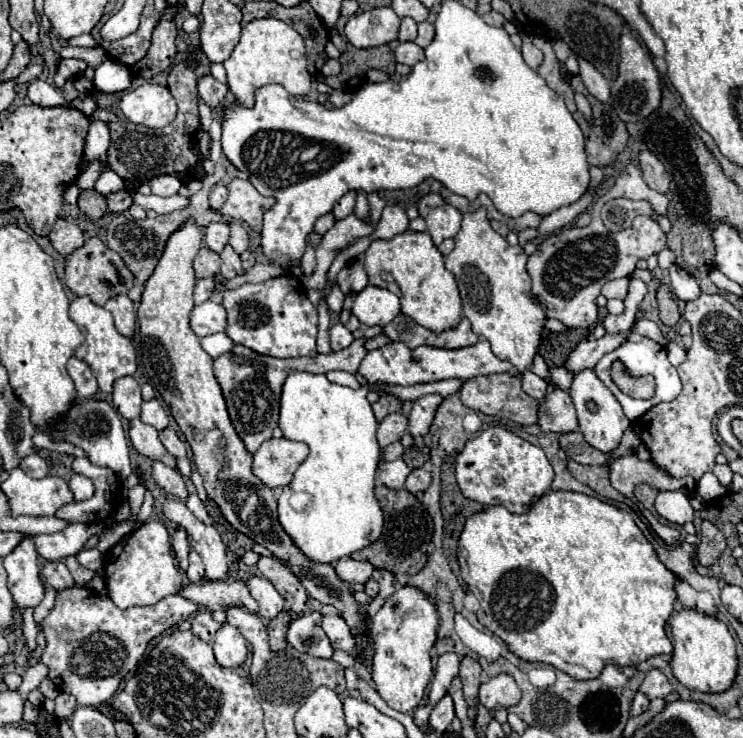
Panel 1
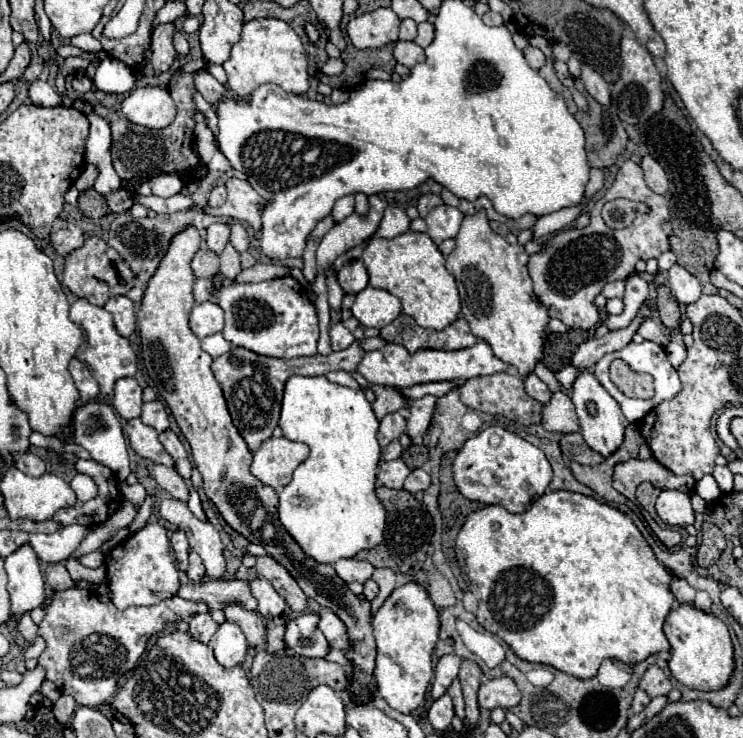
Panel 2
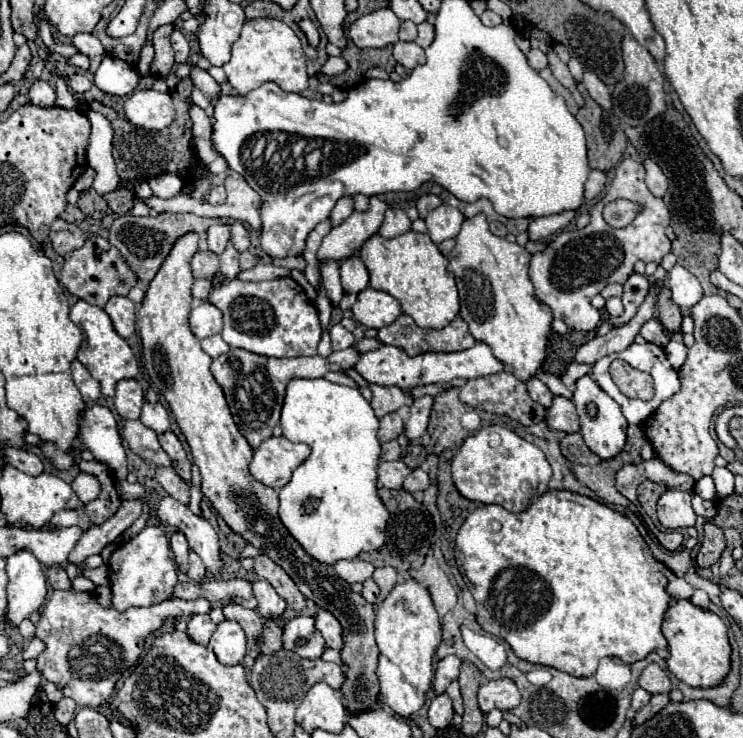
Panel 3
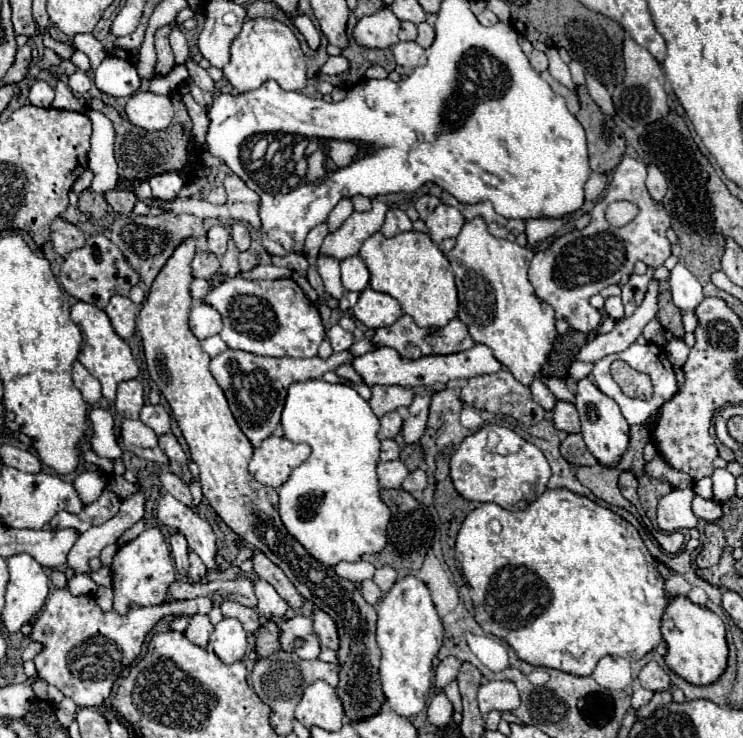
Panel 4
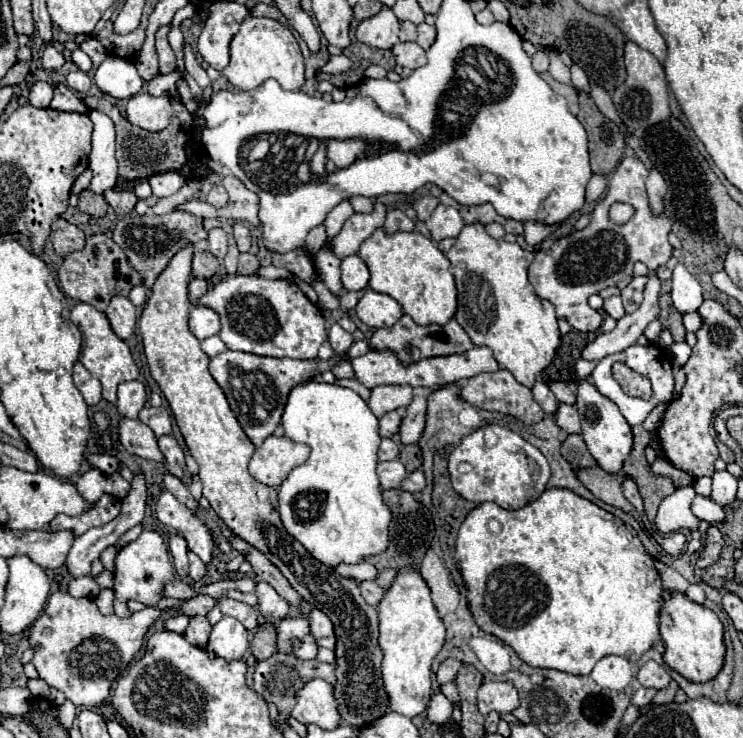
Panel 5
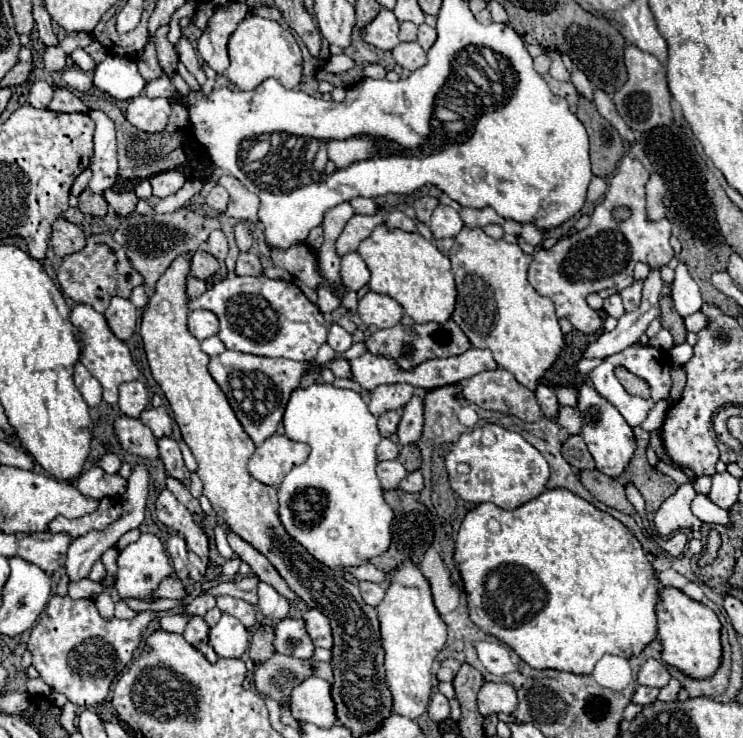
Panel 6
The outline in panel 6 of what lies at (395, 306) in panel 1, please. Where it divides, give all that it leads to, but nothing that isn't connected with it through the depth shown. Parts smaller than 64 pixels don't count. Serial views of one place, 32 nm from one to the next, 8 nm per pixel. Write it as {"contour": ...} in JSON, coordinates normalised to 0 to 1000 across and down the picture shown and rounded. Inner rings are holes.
{"contour":[[[495,396],[482,409],[482,425],[490,439],[506,442],[506,444],[528,444],[541,434],[541,415],[528,407],[525,401]]]}

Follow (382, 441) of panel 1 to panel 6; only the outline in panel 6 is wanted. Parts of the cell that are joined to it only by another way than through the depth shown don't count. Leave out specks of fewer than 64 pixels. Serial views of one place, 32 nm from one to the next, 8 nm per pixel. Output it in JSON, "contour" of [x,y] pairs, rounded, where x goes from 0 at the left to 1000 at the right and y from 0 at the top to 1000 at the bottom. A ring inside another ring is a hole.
{"contour":[[[520,558],[520,561],[514,561],[514,564],[509,566],[509,583],[511,583],[511,588],[514,588],[514,591],[530,588],[533,580],[536,580],[536,572],[538,572],[536,558]]]}

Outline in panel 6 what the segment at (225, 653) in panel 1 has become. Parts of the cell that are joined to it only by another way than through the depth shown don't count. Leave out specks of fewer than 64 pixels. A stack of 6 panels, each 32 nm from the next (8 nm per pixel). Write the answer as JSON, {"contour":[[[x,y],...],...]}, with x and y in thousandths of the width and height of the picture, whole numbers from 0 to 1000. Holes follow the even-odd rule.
{"contour":[[[299,832],[293,846],[283,851],[280,873],[296,892],[323,892],[334,881],[334,854],[320,837]]]}

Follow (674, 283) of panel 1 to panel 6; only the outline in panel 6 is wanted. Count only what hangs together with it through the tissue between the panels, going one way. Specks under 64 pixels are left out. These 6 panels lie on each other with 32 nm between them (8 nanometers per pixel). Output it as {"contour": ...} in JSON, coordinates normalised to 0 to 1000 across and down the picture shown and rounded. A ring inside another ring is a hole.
{"contour":[[[923,358],[910,360],[910,374],[904,382],[904,407],[918,431],[937,425],[945,417],[945,401],[939,385],[929,377]]]}

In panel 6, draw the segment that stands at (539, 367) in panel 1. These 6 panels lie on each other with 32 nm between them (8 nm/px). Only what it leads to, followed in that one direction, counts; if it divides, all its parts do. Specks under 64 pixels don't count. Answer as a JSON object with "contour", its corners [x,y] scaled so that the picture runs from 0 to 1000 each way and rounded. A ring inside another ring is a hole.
{"contour":[[[748,526],[746,531],[748,531],[748,537],[751,537],[751,542],[754,542],[756,550],[767,550],[767,553],[778,550],[778,537],[770,528],[764,528],[764,526]]]}

